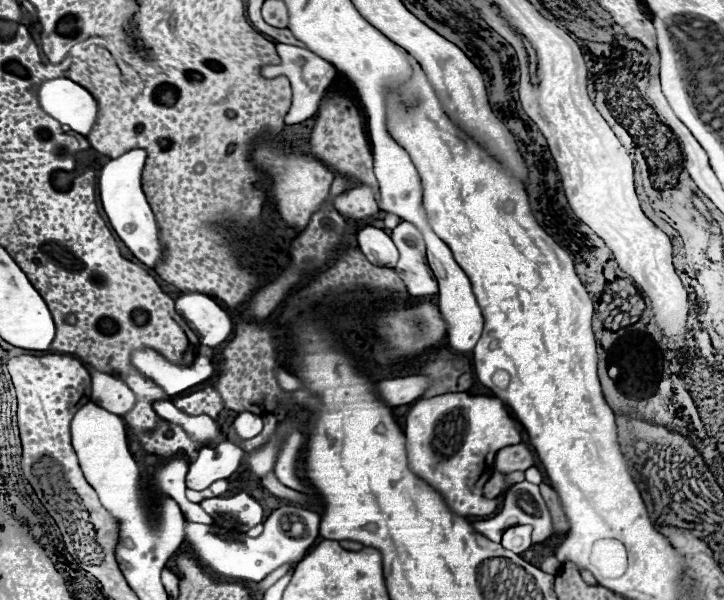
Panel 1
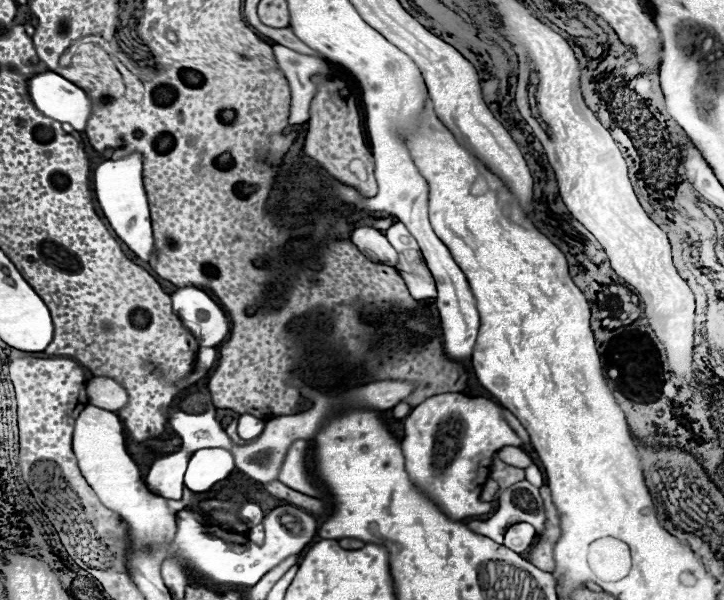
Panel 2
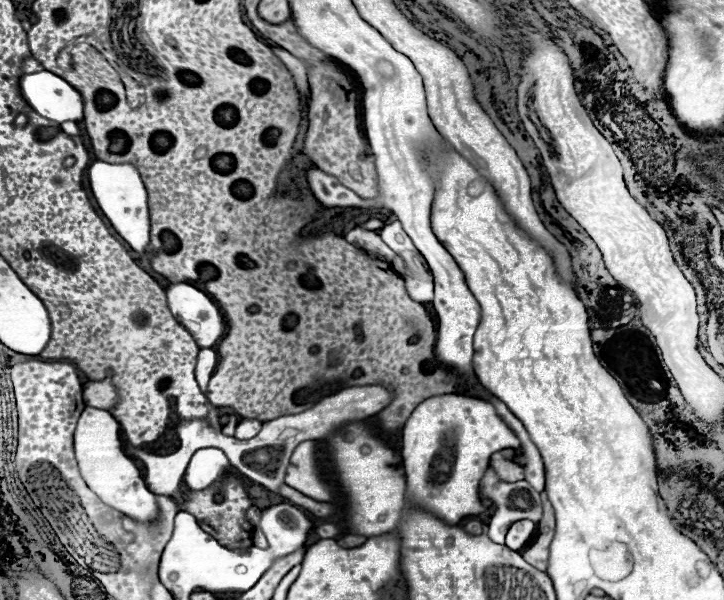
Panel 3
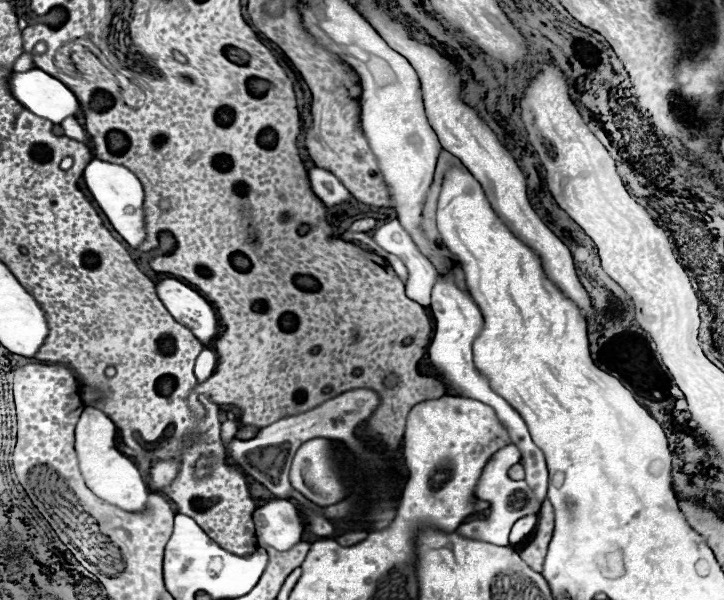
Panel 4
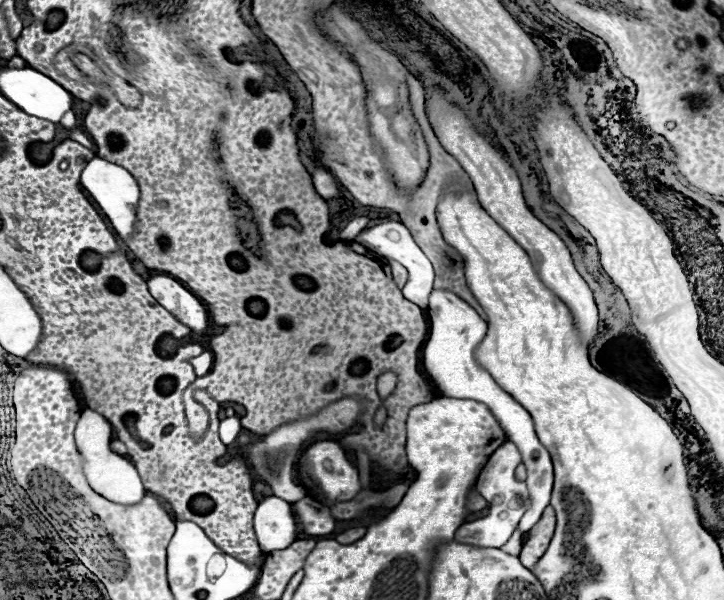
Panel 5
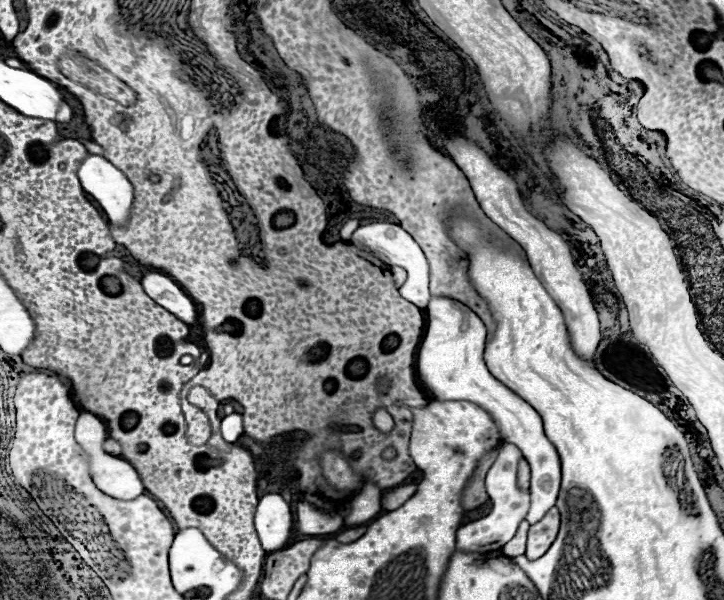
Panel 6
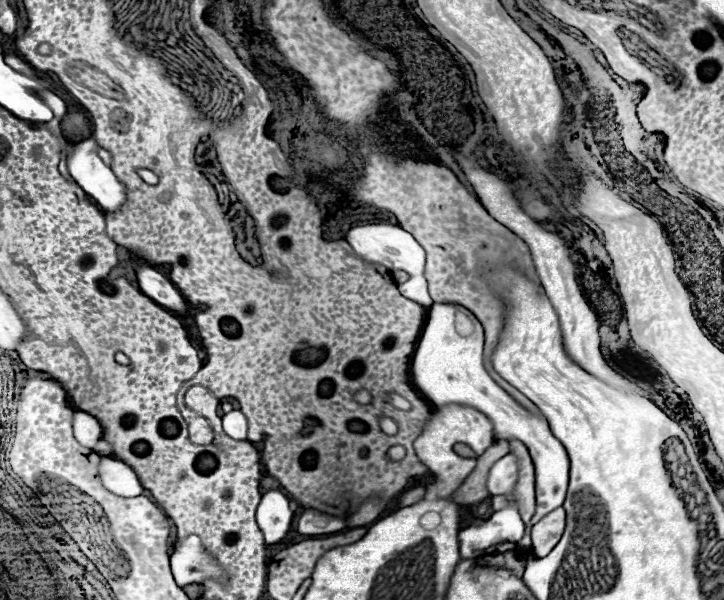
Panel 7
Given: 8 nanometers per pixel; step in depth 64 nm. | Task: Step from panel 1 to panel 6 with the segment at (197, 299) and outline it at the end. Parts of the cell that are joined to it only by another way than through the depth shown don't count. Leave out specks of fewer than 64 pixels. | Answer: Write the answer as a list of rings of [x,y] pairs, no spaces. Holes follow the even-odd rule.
[[[146,272],[142,286],[156,304],[172,312],[178,320],[186,322],[188,326],[200,324],[200,314],[194,300],[170,276],[162,272]]]

